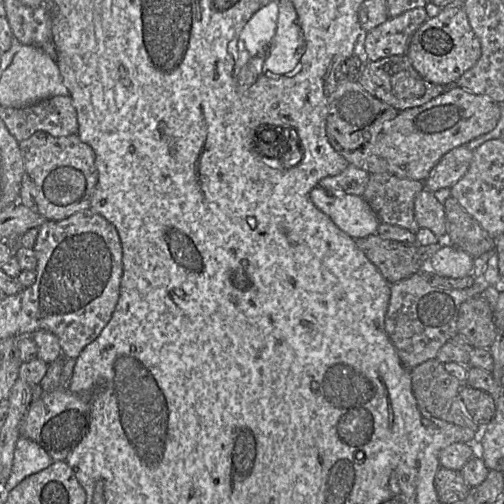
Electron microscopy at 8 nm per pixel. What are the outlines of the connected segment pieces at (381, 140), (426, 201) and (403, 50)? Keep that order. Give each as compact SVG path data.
M452 85L424 105L399 111L395 118L387 121L378 136L378 154L386 161L389 173L424 182L447 152L489 133L496 127L499 118L499 103L488 96L476 95L460 86Z
M424 189L417 194L414 215L420 228L429 229L440 239L446 238L445 209L431 191Z
M425 7L413 8L367 31L364 48L368 60L406 54L414 33L428 18Z

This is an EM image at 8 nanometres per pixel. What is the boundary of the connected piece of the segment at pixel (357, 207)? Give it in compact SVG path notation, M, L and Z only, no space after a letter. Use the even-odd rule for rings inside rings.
M310 191L313 204L353 239L375 234L380 221L360 195L340 191Z

